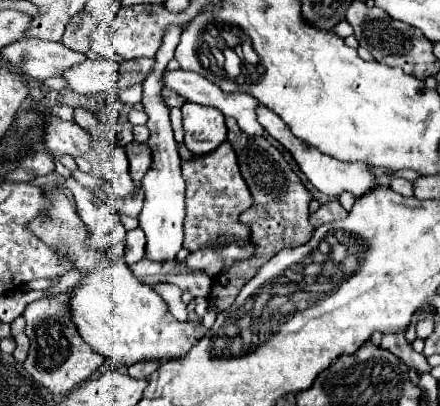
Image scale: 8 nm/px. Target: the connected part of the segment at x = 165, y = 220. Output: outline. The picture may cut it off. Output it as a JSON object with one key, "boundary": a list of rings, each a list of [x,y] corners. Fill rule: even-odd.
{"boundary":[[[169,27],[167,29],[167,33],[163,37],[163,45],[155,55],[157,65],[147,75],[147,79],[143,81],[143,105],[145,105],[145,113],[149,115],[147,127],[151,131],[151,137],[149,137],[147,143],[153,149],[153,163],[151,163],[151,169],[147,171],[147,175],[143,177],[145,207],[139,215],[139,227],[145,231],[145,237],[147,237],[147,245],[145,245],[147,259],[157,261],[157,263],[167,263],[169,259],[175,259],[179,249],[183,247],[185,181],[181,177],[181,157],[179,157],[179,151],[177,151],[177,143],[173,139],[173,129],[171,129],[171,121],[169,121],[169,107],[163,103],[163,99],[159,95],[161,89],[163,89],[161,77],[165,73],[167,63],[173,59],[175,47],[179,43],[179,35],[181,35],[179,27]]]}

